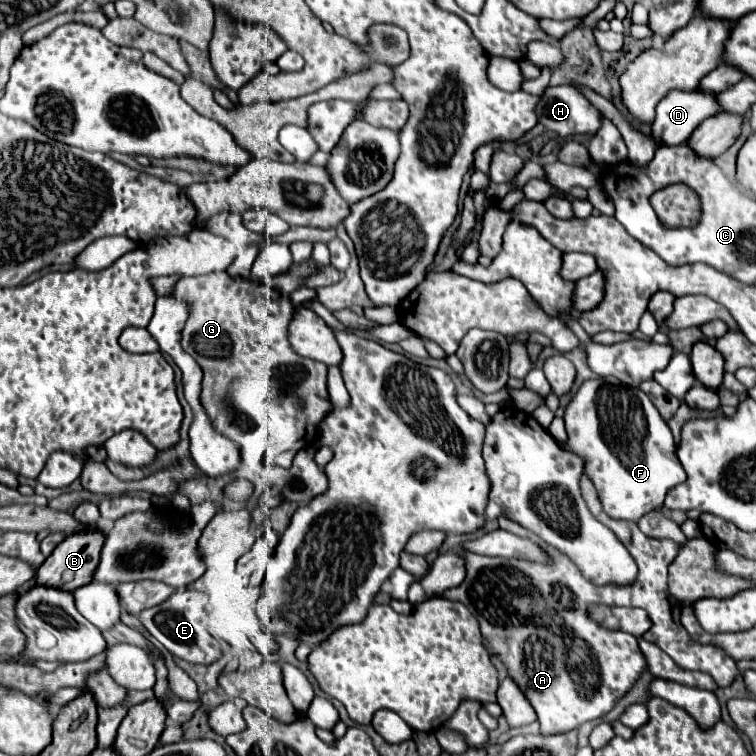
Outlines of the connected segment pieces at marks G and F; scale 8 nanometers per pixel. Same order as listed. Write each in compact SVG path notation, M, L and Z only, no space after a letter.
M212 272L198 278L182 278L174 294L192 304L190 318L182 330L182 348L202 366L202 394L200 402L212 420L212 426L228 438L252 438L252 418L268 416L266 430L280 434L280 442L294 444L296 450L312 446L318 440L316 426L328 414L327 366L298 356L290 348L288 326L294 316L294 304L288 296L282 300L268 300L256 294L246 280L234 280L228 272Z
M616 378L586 380L568 402L564 422L568 432L566 446L584 460L584 474L594 482L604 512L612 518L638 522L646 512L652 512L664 504L670 488L684 484L686 480L686 472L676 458L676 446L668 424L662 416L658 416L658 410L640 388L624 386Z

